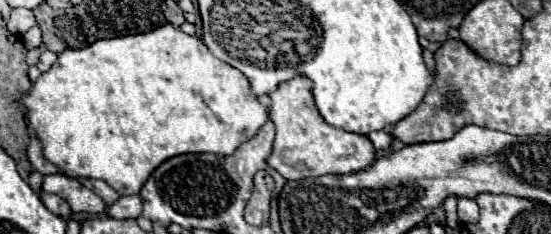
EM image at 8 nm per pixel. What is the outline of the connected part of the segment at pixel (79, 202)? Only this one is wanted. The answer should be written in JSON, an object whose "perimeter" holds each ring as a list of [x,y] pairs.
{"perimeter":[[[65,174],[45,176],[45,180],[43,180],[43,192],[61,196],[71,206],[73,214],[79,214],[79,212],[101,214],[107,208],[107,204],[93,190],[85,188],[79,180],[69,178]]]}

